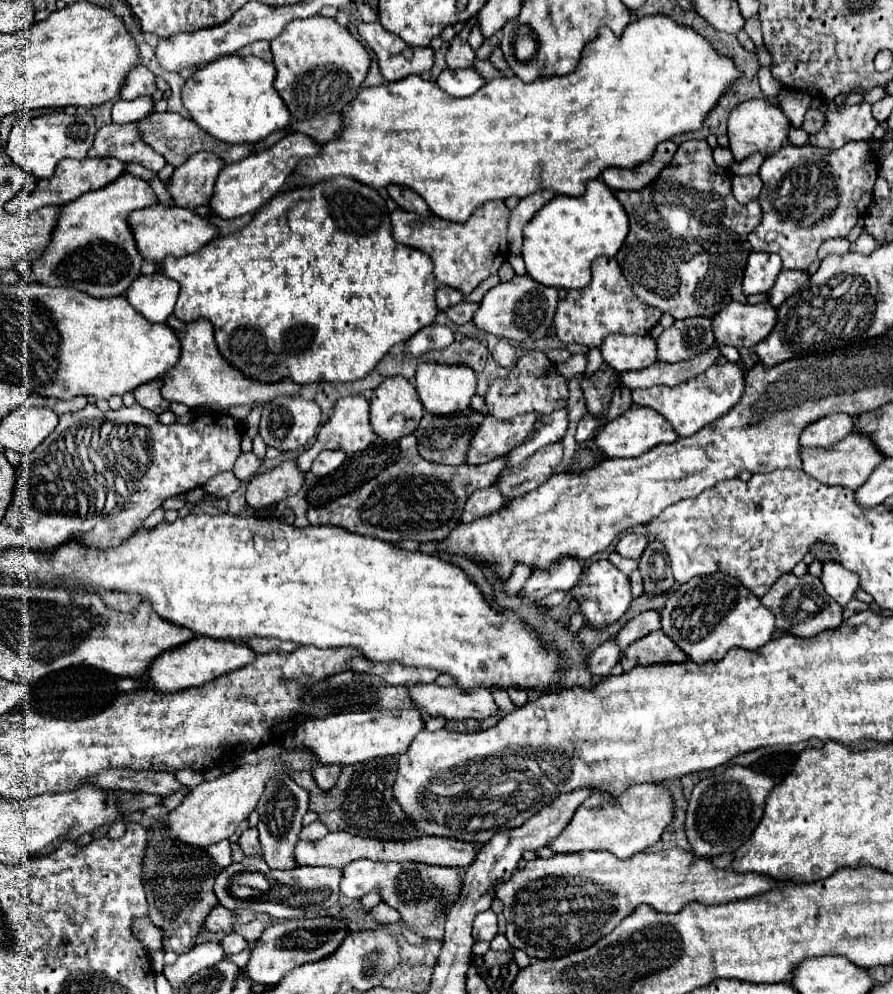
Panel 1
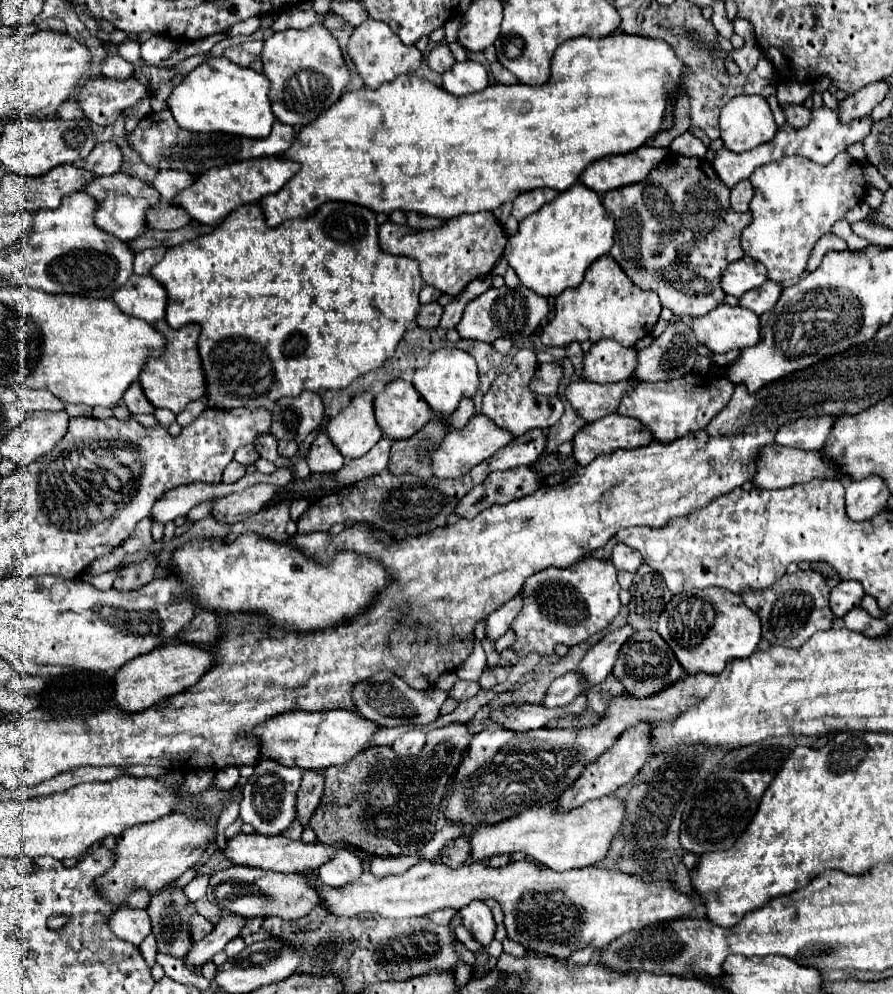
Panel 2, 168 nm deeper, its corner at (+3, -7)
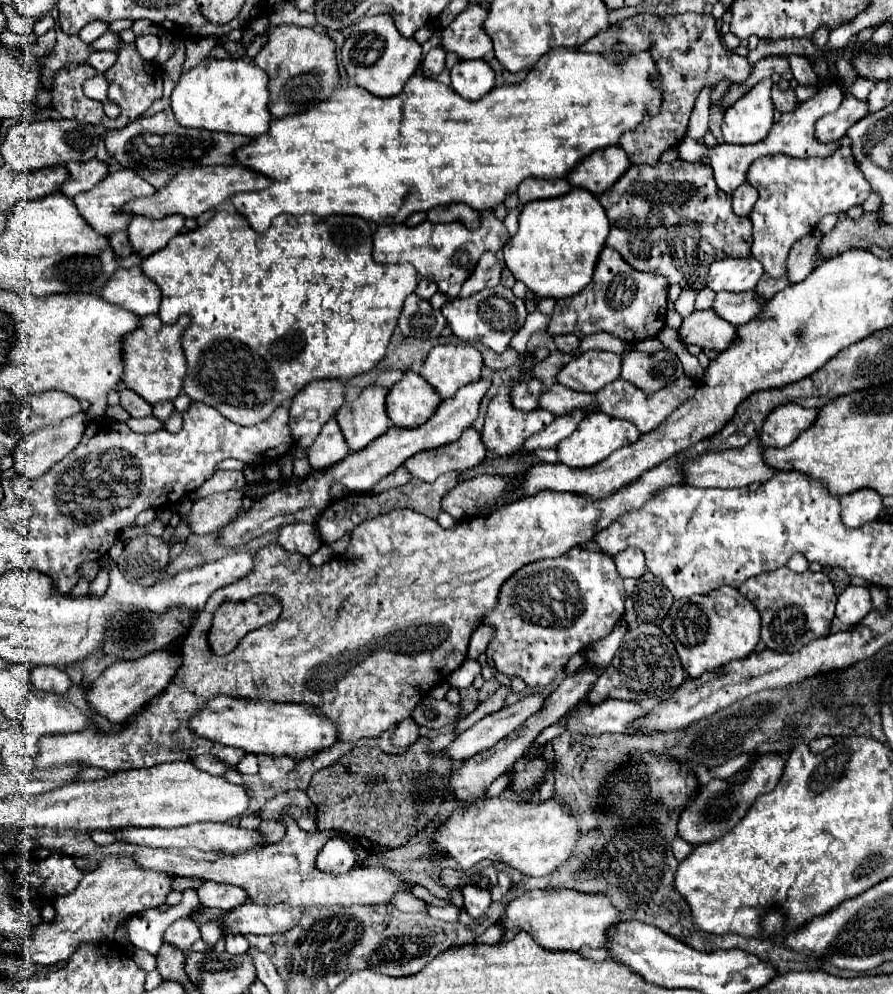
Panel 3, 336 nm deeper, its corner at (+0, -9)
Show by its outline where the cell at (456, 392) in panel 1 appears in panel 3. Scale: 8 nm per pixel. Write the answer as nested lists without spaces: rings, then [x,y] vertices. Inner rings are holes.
[[[445,344],[431,348],[419,374],[433,386],[441,400],[481,378],[483,358],[473,344]]]

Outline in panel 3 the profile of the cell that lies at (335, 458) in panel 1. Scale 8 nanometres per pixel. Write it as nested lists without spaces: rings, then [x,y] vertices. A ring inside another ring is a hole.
[[[331,418],[323,426],[321,434],[311,444],[311,448],[307,450],[307,460],[313,466],[313,470],[325,470],[345,460],[347,454],[349,454],[349,446],[337,426],[337,420]]]

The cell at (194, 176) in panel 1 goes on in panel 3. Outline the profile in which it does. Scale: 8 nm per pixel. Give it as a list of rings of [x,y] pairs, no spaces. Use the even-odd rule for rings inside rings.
[[[180,214],[161,220],[151,220],[147,216],[133,216],[127,234],[135,252],[141,256],[149,256],[161,250],[183,226],[185,226],[185,218]]]

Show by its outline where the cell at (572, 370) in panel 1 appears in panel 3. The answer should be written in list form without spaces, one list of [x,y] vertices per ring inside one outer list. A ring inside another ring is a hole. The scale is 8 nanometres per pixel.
[[[527,378],[513,388],[511,402],[513,402],[515,408],[521,408],[521,410],[529,412],[529,410],[539,408],[541,392],[543,392],[543,382],[537,380],[537,378]]]

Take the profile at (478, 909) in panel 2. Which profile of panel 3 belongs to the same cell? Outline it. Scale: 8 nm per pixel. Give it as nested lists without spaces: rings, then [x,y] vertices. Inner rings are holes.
[[[465,886],[461,892],[463,892],[463,898],[465,898],[465,910],[467,910],[469,916],[479,918],[489,910],[489,906],[491,906],[489,890],[475,888],[475,886]]]

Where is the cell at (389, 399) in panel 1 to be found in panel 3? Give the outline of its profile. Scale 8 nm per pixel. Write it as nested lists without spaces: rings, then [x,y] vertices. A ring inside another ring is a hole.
[[[405,372],[387,394],[387,416],[399,428],[417,428],[425,424],[441,404],[433,388],[415,372]]]

